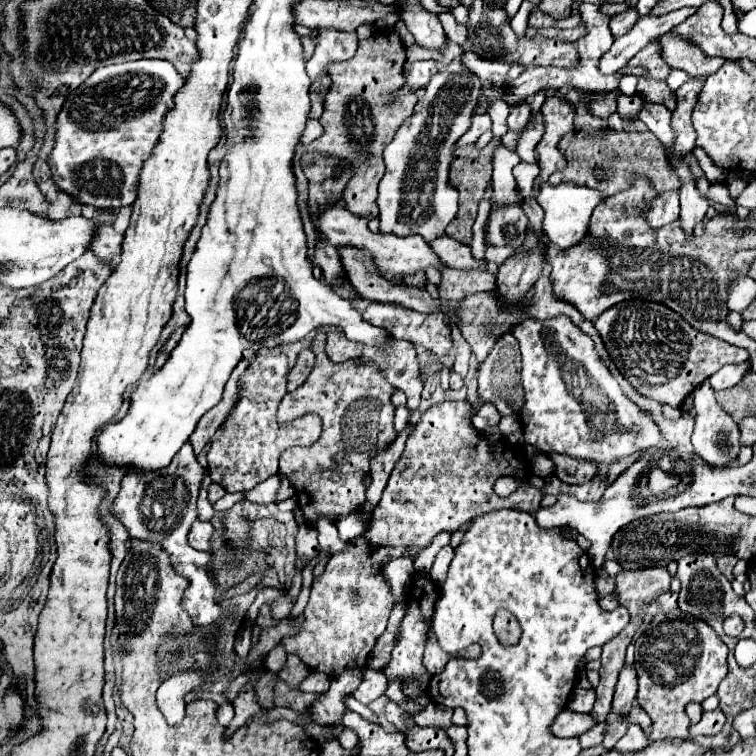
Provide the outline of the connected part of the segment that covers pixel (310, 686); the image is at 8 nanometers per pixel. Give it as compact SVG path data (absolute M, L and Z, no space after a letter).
M311 672L299 686L301 692L313 692L313 694L323 694L323 690L327 690L327 686L331 684L329 676L321 674L321 672Z

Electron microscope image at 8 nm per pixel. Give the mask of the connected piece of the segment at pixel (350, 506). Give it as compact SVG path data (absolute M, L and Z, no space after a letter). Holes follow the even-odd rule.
M319 332L311 342L315 366L309 378L301 388L285 394L279 406L281 422L295 420L309 412L319 414L323 420L323 434L315 446L285 450L279 462L279 472L291 480L299 506L309 524L315 524L319 516L337 520L343 514L361 512L365 502L365 470L359 470L355 474L349 472L353 454L363 454L369 460L371 454L385 450L397 436L393 430L395 406L391 404L391 396L397 388L385 380L381 368L373 362L361 362L359 358L347 360L343 364L331 362L323 350L323 336L325 334ZM337 452L347 452L347 462L343 466L337 466L333 460Z

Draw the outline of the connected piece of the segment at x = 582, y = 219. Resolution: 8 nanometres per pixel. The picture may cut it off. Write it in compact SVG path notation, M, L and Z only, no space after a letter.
M543 180L543 184L539 186L539 194L537 194L537 202L545 212L545 220L543 220L543 234L557 244L561 250L567 250L567 246L573 246L575 242L579 242L585 234L587 234L587 226L589 226L589 218L593 208L603 202L603 196L597 190L585 188L585 186L577 186L577 184L559 184L559 186L551 186L549 182Z

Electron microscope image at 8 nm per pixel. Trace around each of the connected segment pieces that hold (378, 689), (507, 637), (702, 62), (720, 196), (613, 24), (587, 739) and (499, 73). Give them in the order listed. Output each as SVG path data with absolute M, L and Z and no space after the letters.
M365 670L365 678L359 684L359 690L355 690L355 700L359 700L361 704L369 704L373 702L377 696L383 696L387 688L387 676L375 670Z
M499 610L497 612L495 622L493 622L493 630L495 630L497 640L503 646L513 646L521 638L521 626L519 626L517 618L509 610Z
M671 32L659 36L663 46L663 58L671 68L685 70L689 76L711 76L719 66L723 66L723 58L707 56L699 46L683 36L675 36Z
M723 184L711 185L706 198L711 201L729 207L728 212L735 218L737 224L743 222L736 214L736 202L729 195L727 186Z
M629 9L622 13L609 17L609 27L615 38L625 35L637 23L639 15L635 9Z
M597 724L597 726L593 726L591 730L587 730L585 734L581 734L581 736L579 736L581 748L591 748L591 746L601 744L601 740L603 740L603 726L605 726L605 724Z
M471 50L463 52L463 64L473 70L483 82L487 82L489 78L495 80L495 86L503 86L503 82L507 80L507 64L503 64L501 60L483 60L481 56L477 56Z

